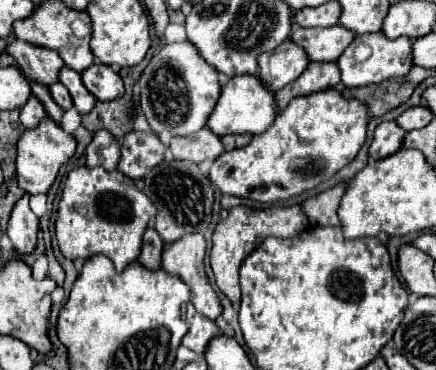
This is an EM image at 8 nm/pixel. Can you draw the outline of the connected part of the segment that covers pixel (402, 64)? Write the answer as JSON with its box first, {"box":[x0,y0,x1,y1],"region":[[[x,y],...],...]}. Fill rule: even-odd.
{"box":[336,33,412,89],"region":[[[372,33],[370,37],[360,37],[360,41],[354,41],[352,45],[348,45],[346,51],[340,55],[340,59],[336,61],[336,65],[340,69],[342,85],[346,89],[356,89],[356,87],[366,87],[366,85],[382,83],[386,79],[404,77],[412,69],[412,65],[410,65],[410,45],[412,45],[412,41],[408,37],[398,37],[394,41],[382,37],[382,33]],[[356,43],[366,43],[372,49],[372,55],[366,61],[356,61],[354,59]]]}

